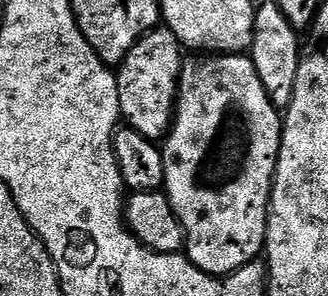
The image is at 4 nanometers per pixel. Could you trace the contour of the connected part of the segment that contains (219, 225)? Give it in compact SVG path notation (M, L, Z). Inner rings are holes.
M207 52L191 57L179 72L173 121L161 146L165 160L163 184L173 212L183 226L185 257L206 274L226 276L256 261L267 245L267 216L283 139L283 118L269 100L269 92L265 92L265 84L261 84L261 76L257 76L257 68L246 53Z

